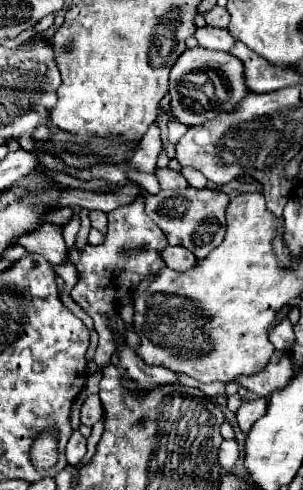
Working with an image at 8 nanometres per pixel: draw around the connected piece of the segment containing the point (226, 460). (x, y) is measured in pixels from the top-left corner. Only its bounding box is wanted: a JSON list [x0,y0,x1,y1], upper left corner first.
[218,440,240,470]

